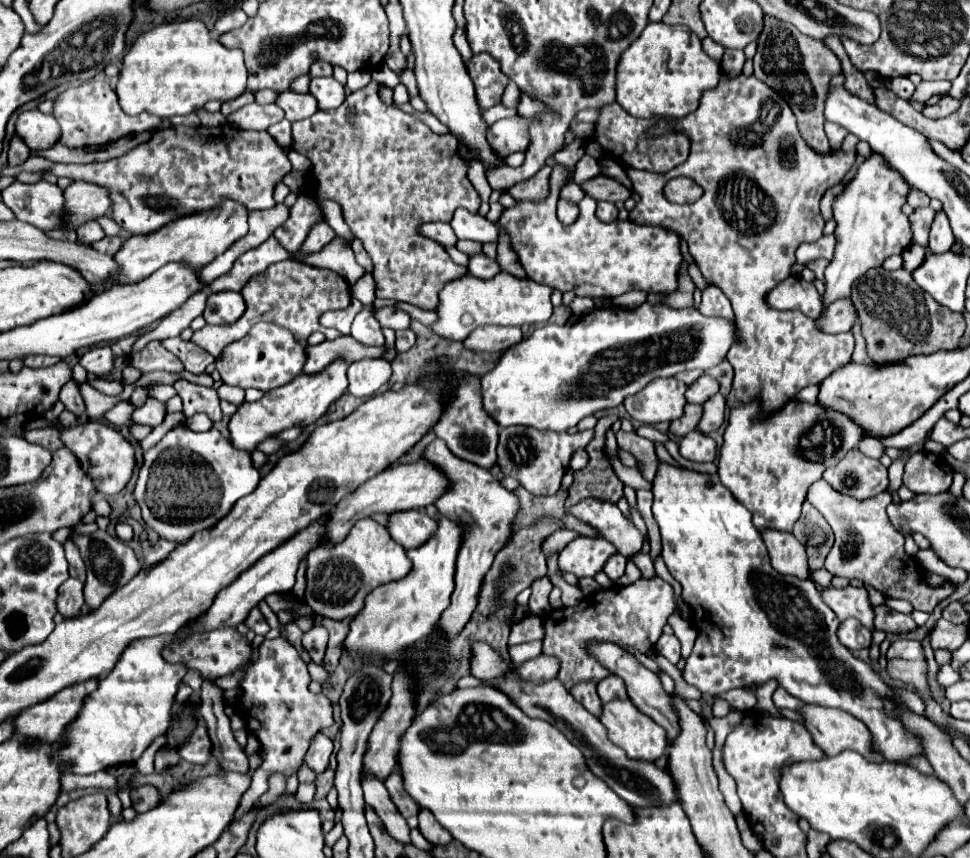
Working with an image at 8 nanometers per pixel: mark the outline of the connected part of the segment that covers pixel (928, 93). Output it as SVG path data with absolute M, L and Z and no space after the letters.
M947 80L942 81L922 81L911 97L911 101L924 103L928 101L932 95L939 93L947 93L951 88L951 82Z

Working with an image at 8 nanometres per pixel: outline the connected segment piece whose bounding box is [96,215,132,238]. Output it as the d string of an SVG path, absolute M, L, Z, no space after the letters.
M99 216L96 220L104 230L106 236L120 236L122 238L129 238L132 236L130 232L118 226L118 224L108 216Z

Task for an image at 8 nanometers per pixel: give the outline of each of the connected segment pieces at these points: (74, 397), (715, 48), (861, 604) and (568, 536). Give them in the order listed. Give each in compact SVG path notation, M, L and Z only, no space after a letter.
M70 380L64 384L62 392L60 392L60 402L66 406L66 410L82 416L84 414L84 400L80 396L80 388L76 380Z
M706 36L706 38L702 40L702 48L704 48L704 52L706 52L708 56L712 56L712 58L716 58L716 60L720 60L720 58L722 58L724 46L722 46L722 44L718 44L718 42L714 42L710 36Z
M830 586L822 592L822 598L838 618L856 618L866 628L874 628L874 608L864 586L846 586L840 590Z
M563 529L556 531L544 540L544 554L550 556L550 554L554 554L554 552L560 552L577 536L579 536L578 533L573 530Z

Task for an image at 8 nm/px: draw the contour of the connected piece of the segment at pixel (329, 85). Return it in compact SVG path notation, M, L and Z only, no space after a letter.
M332 76L330 78L312 78L310 94L318 100L320 110L334 110L346 98L344 86L338 80L334 80Z

